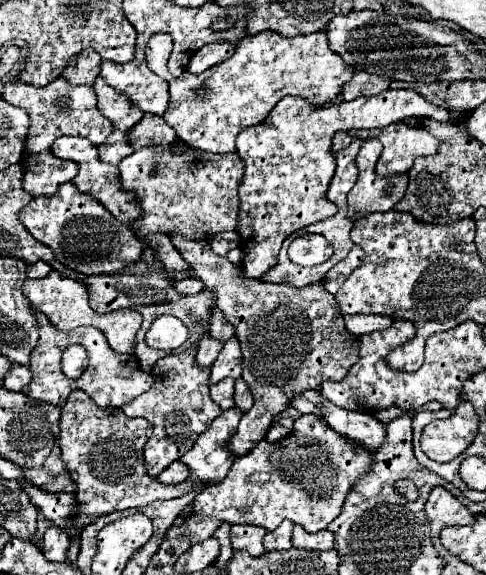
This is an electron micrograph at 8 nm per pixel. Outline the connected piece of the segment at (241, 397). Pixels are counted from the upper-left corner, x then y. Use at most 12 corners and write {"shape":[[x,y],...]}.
{"shape":[[242,377],[236,379],[236,407],[248,411],[254,403]]}

